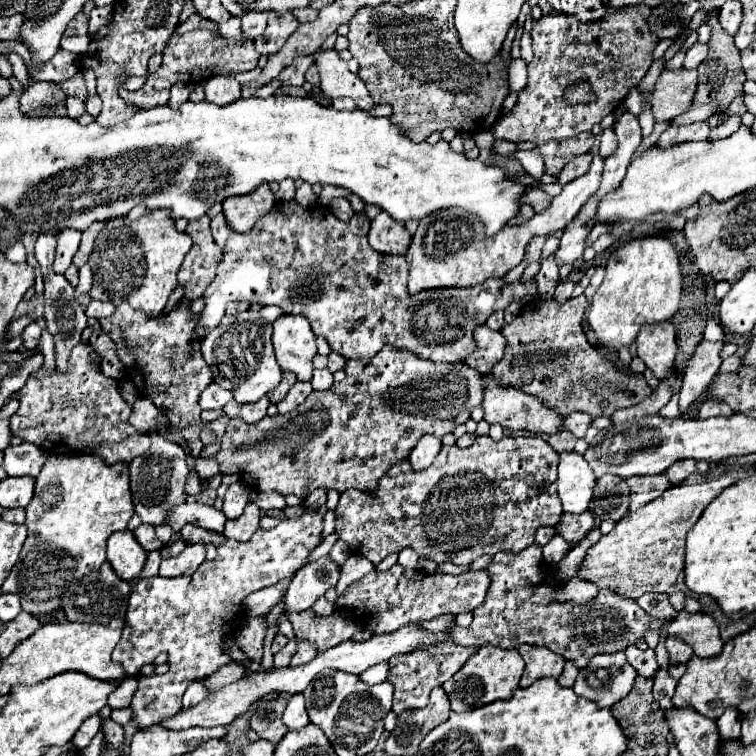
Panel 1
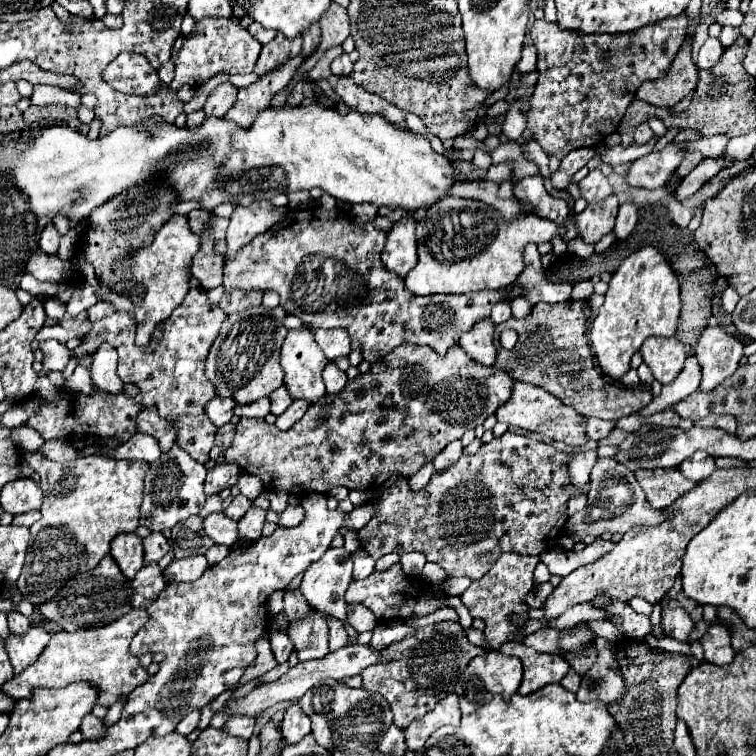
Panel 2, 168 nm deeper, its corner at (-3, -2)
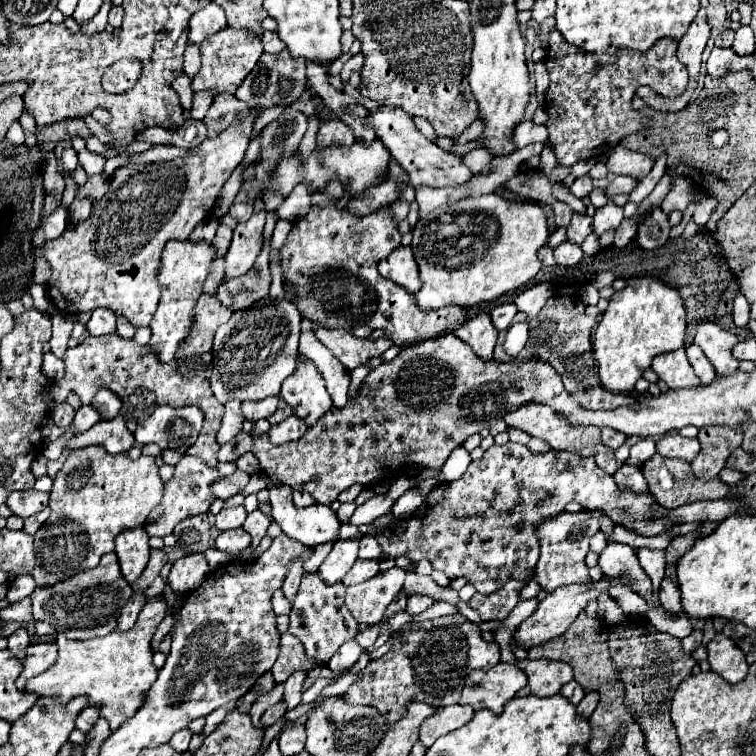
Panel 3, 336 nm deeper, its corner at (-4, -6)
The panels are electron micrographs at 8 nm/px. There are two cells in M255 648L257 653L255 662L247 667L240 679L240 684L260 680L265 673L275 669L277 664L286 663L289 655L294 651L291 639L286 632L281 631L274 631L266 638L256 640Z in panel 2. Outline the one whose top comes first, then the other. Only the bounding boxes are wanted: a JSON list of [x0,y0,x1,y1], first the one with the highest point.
[[268,631,294,664],[240,636,277,684]]

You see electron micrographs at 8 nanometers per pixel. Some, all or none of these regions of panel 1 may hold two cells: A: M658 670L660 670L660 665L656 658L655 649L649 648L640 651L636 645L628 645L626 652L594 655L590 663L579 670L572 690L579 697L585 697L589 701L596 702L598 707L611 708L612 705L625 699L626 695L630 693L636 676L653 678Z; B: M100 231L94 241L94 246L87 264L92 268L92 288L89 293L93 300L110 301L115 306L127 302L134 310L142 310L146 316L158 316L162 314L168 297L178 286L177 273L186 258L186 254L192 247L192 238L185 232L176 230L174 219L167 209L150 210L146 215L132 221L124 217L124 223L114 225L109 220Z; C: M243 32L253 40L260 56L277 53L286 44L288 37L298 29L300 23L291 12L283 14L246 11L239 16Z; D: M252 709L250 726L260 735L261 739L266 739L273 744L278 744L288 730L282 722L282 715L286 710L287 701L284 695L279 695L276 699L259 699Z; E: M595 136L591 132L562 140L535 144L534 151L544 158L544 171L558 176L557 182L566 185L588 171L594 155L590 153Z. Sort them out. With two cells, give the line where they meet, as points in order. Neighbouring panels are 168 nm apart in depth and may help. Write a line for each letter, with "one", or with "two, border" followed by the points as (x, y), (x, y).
A: two, border (626, 652), (626, 659), (638, 675)
B: one
C: two, border (268, 12), (264, 29), (253, 40)
D: one
E: two, border (589, 152), (586, 151), (574, 156), (557, 175)

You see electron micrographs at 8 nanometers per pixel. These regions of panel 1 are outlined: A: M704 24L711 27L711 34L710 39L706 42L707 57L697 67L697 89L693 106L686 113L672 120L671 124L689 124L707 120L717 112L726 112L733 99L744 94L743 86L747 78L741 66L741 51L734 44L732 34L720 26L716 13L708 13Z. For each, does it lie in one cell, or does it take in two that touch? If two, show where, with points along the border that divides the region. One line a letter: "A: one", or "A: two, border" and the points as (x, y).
A: two, border (693, 106), (703, 103), (714, 103), (718, 111)

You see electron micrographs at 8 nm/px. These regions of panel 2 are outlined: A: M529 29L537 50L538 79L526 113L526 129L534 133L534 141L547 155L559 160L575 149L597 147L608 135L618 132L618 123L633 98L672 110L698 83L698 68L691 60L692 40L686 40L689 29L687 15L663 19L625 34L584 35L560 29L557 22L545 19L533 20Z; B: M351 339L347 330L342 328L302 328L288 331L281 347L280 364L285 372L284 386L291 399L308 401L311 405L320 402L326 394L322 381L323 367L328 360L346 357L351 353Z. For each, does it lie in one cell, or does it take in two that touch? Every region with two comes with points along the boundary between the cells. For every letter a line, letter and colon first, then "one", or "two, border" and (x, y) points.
A: two, border (686, 40), (678, 48), (666, 73), (661, 78), (644, 81), (636, 89), (636, 97)
B: two, border (310, 328), (316, 344), (328, 359)

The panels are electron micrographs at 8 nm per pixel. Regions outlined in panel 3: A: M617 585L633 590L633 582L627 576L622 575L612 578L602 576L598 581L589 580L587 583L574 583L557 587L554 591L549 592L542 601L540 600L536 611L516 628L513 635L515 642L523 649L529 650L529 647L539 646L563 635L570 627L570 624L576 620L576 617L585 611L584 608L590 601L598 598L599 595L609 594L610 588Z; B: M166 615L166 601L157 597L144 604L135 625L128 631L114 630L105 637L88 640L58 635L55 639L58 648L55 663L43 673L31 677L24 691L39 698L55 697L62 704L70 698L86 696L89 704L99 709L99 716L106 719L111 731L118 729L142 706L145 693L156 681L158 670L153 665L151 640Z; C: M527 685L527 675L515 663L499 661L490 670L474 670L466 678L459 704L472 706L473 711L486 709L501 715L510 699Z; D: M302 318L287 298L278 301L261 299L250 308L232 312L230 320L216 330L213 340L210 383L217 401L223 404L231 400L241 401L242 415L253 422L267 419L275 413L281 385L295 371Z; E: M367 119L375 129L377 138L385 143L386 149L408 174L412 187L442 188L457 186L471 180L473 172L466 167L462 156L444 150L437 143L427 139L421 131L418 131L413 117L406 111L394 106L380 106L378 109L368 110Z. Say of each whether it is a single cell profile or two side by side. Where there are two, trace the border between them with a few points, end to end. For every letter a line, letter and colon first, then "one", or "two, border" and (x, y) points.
A: one
B: one
C: one
D: two, border (278, 396), (273, 395), (258, 401), (244, 400), (241, 402)
E: one

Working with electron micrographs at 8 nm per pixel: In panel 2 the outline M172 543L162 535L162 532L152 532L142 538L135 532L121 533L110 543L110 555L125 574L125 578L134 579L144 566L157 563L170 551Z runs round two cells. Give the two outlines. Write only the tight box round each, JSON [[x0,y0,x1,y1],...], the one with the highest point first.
[[110,532,144,579],[142,532,172,566]]

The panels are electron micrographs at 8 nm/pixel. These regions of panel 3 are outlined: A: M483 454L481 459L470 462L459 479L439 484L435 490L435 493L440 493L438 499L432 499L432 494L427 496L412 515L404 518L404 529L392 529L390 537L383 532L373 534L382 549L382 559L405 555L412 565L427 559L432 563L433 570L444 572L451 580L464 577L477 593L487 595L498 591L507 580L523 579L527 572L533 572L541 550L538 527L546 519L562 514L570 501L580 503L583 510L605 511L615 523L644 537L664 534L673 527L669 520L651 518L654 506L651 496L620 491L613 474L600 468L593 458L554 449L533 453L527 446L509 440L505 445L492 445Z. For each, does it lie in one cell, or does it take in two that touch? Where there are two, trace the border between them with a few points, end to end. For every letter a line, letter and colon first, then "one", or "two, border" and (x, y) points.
A: one

